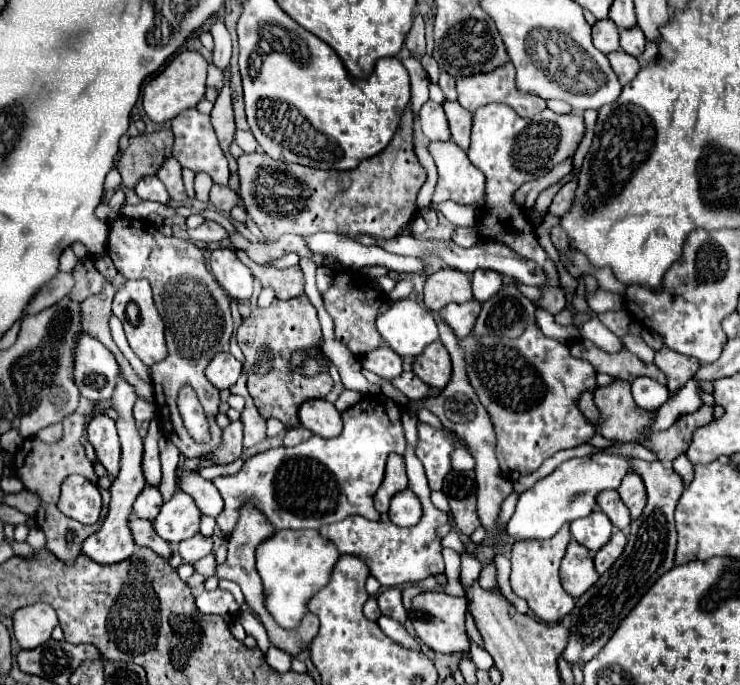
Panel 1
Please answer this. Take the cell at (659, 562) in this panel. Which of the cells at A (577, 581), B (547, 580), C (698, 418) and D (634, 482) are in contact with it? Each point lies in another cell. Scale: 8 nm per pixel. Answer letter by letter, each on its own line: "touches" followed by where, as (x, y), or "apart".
A: touches (589, 587)
B: touches (571, 609)
C: touches (665, 461)
D: touches (645, 493)

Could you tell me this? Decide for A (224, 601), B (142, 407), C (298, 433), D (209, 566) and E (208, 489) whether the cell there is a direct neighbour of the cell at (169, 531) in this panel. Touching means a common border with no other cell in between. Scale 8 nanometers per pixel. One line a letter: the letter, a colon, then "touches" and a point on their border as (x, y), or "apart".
A: apart
B: apart
C: apart
D: apart
E: touches (192, 499)

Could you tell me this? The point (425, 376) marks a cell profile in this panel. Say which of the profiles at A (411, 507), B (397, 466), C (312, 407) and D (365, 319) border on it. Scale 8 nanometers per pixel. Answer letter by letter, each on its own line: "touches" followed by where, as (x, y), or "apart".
A: apart
B: apart
C: apart
D: apart

